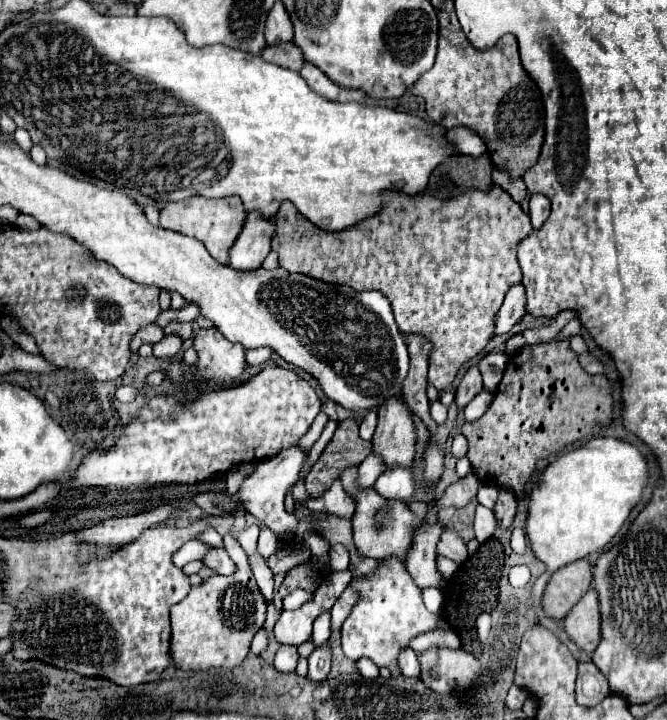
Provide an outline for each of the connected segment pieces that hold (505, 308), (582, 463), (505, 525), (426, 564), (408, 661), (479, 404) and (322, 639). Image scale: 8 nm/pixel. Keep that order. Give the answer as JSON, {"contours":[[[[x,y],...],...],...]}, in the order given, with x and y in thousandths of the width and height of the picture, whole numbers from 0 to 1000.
{"contours":[[[[784,396],[766,399],[766,404],[757,410],[757,418],[742,440],[742,460],[739,465],[754,465],[766,460],[766,454],[787,438],[787,401]]],[[[889,607],[871,621],[826,640],[811,657],[808,674],[793,685],[787,732],[799,771],[820,785],[820,793],[829,796],[850,782],[901,765],[931,735],[934,724],[943,718],[943,710],[958,699],[970,663],[970,643],[955,621],[922,607]]],[[[748,679],[748,693],[739,704],[739,713],[742,713],[742,721],[745,721],[745,729],[751,735],[763,735],[766,726],[769,726],[769,718],[775,713],[775,690],[772,685],[763,679]]],[[[652,724],[649,732],[631,732],[619,749],[619,757],[610,768],[607,788],[619,801],[625,815],[658,815],[661,799],[652,785],[652,760],[661,743],[661,726]]],[[[610,899],[607,904],[601,904],[595,921],[598,921],[598,932],[601,932],[604,940],[628,940],[631,926],[628,926],[628,918],[625,918],[625,907],[619,901]]],[[[724,540],[721,546],[715,546],[715,549],[709,551],[709,557],[694,568],[697,585],[712,585],[712,582],[718,582],[718,579],[730,571],[736,554],[739,554],[739,546],[730,543],[730,540]]],[[[481,854],[481,860],[475,860],[469,865],[469,882],[466,890],[472,893],[472,899],[487,896],[496,888],[496,854]]]]}

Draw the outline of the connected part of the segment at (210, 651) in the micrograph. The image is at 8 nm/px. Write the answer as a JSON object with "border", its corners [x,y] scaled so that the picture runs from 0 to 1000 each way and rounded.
{"border":[[[358,774],[358,793],[346,801],[319,799],[286,818],[277,835],[256,843],[256,915],[268,929],[307,932],[316,926],[349,929],[373,907],[379,882],[394,871],[400,838],[373,790],[370,774]]]}

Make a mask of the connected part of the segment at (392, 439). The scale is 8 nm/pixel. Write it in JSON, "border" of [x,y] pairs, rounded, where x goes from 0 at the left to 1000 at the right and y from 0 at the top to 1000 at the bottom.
{"border":[[[583,554],[568,565],[565,596],[556,610],[559,629],[568,632],[580,651],[616,649],[622,638],[622,590],[607,557]]]}

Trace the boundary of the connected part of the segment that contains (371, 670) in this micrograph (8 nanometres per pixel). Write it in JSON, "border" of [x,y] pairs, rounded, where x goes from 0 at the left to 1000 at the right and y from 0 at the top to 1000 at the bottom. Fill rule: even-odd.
{"border":[[[541,913],[541,915],[535,918],[535,929],[538,929],[538,935],[541,935],[544,940],[550,940],[550,943],[562,943],[562,940],[568,940],[568,926],[565,926],[556,915]]]}

